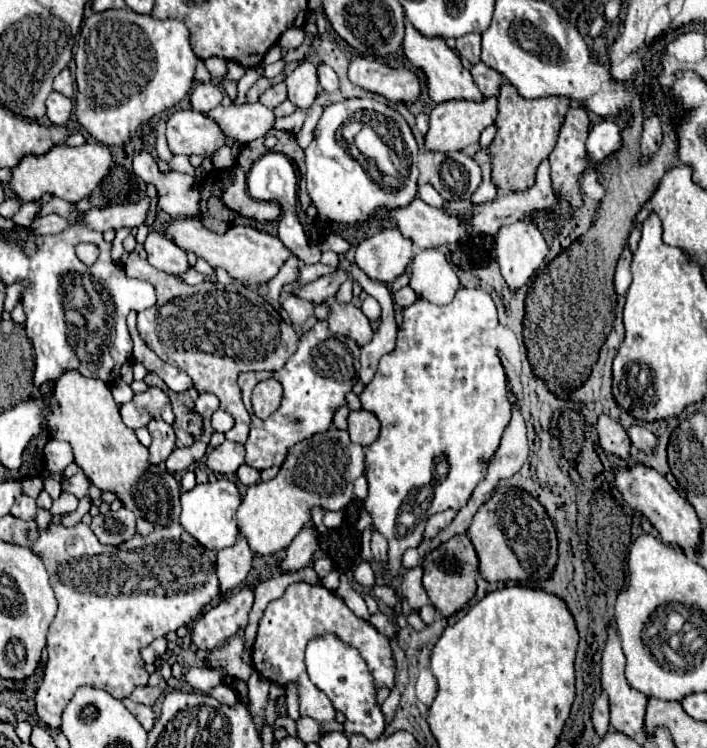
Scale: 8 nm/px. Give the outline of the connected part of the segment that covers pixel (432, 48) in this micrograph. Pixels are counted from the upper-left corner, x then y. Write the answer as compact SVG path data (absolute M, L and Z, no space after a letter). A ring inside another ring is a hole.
M405 22L405 40L403 40L403 52L407 56L407 60L425 74L427 78L427 92L429 92L429 98L435 102L435 104L441 104L441 102L447 102L447 100L475 100L479 102L483 98L483 94L479 92L479 88L475 86L469 70L465 70L461 66L461 60L459 60L459 54L455 50L451 50L447 46L445 40L441 40L441 36L421 36L421 32L417 32L413 28L413 24Z

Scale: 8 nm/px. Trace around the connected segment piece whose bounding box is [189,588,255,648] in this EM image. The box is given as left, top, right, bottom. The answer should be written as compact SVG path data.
M237 590L215 608L211 608L199 622L191 626L191 642L195 648L221 648L229 636L247 628L253 606L253 590Z

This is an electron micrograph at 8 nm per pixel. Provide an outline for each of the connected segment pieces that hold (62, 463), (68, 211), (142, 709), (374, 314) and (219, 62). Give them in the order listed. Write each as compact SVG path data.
M51 438L47 444L45 444L45 466L51 470L51 472L63 472L71 462L73 462L73 450L67 442L63 440L55 440Z
M51 198L51 202L47 202L47 204L37 212L37 218L47 216L47 214L51 214L51 212L55 212L55 214L59 214L59 216L65 216L65 218L77 218L77 216L81 216L79 212L73 210L73 206L71 206L69 202L61 200L61 198Z
M125 698L123 704L131 710L131 714L141 722L141 726L143 726L147 732L153 728L153 724L155 724L155 712L153 712L153 708L143 706L143 704L133 704L129 698Z
M367 296L367 298L363 300L361 310L363 310L363 314L365 314L369 320L379 320L379 316L381 316L381 306L379 306L379 302L377 302L375 298L371 298L371 296Z
M209 58L209 60L205 60L205 66L213 78L221 78L227 72L227 60L225 58Z

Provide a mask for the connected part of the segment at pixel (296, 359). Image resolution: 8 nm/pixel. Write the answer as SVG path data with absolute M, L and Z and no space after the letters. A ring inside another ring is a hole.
M319 320L309 332L305 332L299 340L297 352L287 360L287 364L277 372L243 372L239 376L241 396L247 412L251 414L251 432L245 442L245 464L265 470L271 466L281 466L287 448L297 444L299 440L311 438L317 432L325 432L331 426L333 414L339 406L345 406L345 394L353 388L357 380L357 372L353 366L353 356L345 344L341 334L329 332L329 324ZM275 378L283 386L283 400L275 414L267 420L259 420L251 410L251 390L259 380Z

